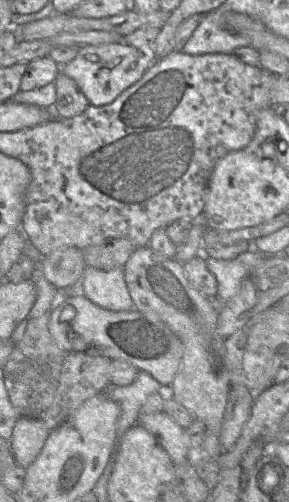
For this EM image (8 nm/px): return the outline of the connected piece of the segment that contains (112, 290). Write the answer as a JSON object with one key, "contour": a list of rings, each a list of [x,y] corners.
{"contour":[[[86,267],[79,288],[94,304],[110,311],[124,311],[130,297],[122,268],[103,271]]]}

